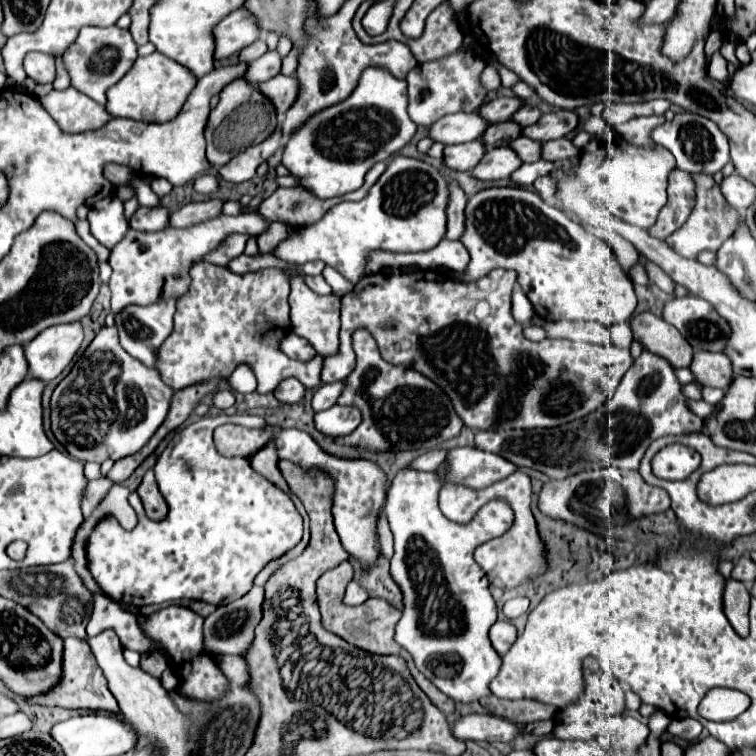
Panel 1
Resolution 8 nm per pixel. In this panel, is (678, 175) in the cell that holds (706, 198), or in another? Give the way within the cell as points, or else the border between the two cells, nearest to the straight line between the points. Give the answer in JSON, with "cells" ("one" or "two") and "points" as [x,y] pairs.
{"cells":"two","points":[[667,240],[673,232],[676,232],[686,223],[695,207],[696,184],[691,174]]}

